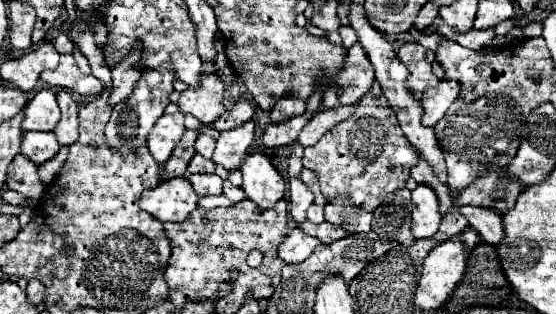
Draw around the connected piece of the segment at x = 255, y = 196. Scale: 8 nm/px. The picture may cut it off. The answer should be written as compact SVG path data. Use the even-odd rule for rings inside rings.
M250 154L240 170L244 176L242 190L246 192L248 200L260 206L260 210L272 208L278 200L284 198L286 182L264 154Z

